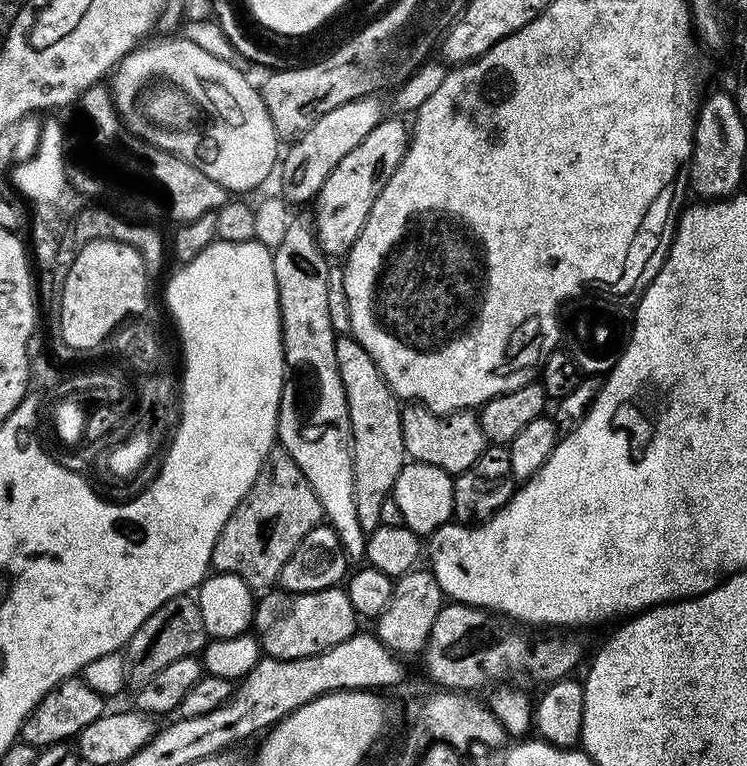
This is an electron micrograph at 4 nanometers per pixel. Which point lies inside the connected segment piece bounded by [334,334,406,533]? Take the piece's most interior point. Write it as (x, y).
(378, 456)

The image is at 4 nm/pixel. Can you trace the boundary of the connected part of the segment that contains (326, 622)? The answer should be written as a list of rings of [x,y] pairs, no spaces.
[[[337,586],[317,592],[268,590],[256,602],[254,635],[260,641],[264,656],[273,656],[276,660],[293,660],[306,658],[310,654],[318,654],[322,650],[330,650],[330,646],[338,646],[338,642],[346,642],[346,638],[350,638],[357,632],[358,624],[356,623],[358,623],[356,611],[354,606],[350,606],[350,598],[343,587]]]

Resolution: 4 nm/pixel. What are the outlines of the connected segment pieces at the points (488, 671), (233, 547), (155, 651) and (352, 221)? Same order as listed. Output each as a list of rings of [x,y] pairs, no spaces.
[[[445,603],[434,618],[434,626],[428,635],[428,644],[422,653],[424,668],[432,680],[437,680],[444,690],[476,690],[487,684],[524,682],[533,680],[539,686],[547,686],[553,680],[563,680],[580,663],[583,665],[584,644],[576,634],[540,634],[532,641],[531,631],[517,626],[513,621],[488,611],[472,608],[468,604]]]
[[[273,447],[264,459],[258,478],[242,502],[226,518],[222,534],[212,551],[211,567],[216,572],[234,574],[254,590],[268,590],[279,581],[286,558],[294,554],[298,542],[321,523],[320,503],[310,490],[310,482],[298,470],[298,462],[282,447]]]
[[[191,595],[175,596],[170,598],[138,630],[130,637],[126,645],[127,683],[139,686],[150,682],[158,670],[170,666],[170,662],[178,662],[178,658],[196,656],[203,653],[205,644],[210,637],[206,625],[202,623],[200,603]]]
[[[381,119],[380,123],[374,126],[374,130],[370,130],[370,134],[366,134],[366,138],[362,138],[362,142],[358,146],[354,146],[354,150],[350,150],[350,154],[346,154],[346,158],[342,158],[342,162],[338,162],[338,166],[334,166],[334,170],[330,170],[330,178],[326,178],[322,190],[316,195],[314,201],[316,244],[320,247],[321,252],[329,258],[347,257],[358,234],[362,234],[362,226],[366,226],[366,218],[370,218],[370,210],[374,206],[378,194],[384,189],[386,182],[394,174],[394,170],[398,170],[398,166],[406,154],[410,139],[409,125],[407,123],[404,125],[400,120],[388,119]]]

